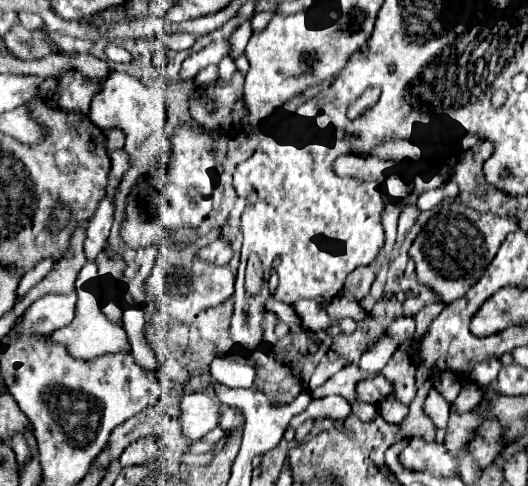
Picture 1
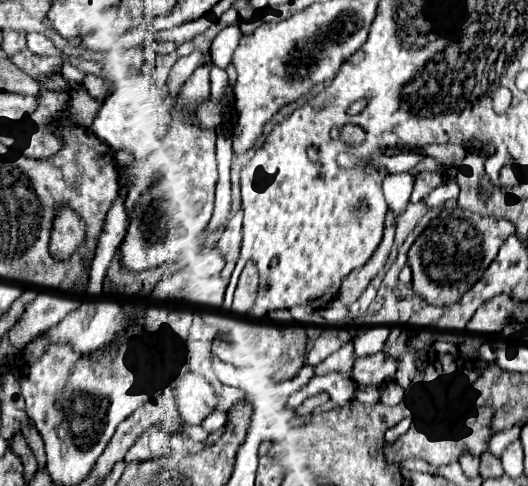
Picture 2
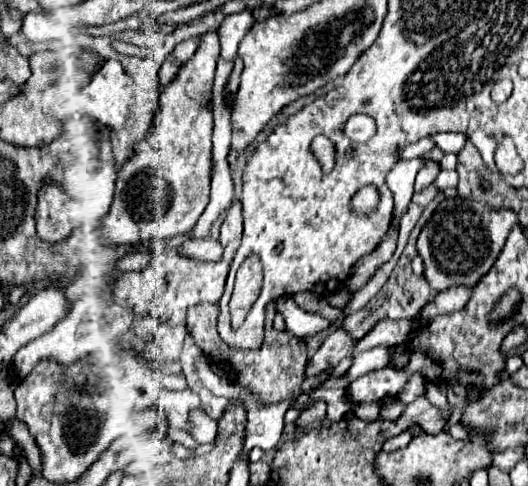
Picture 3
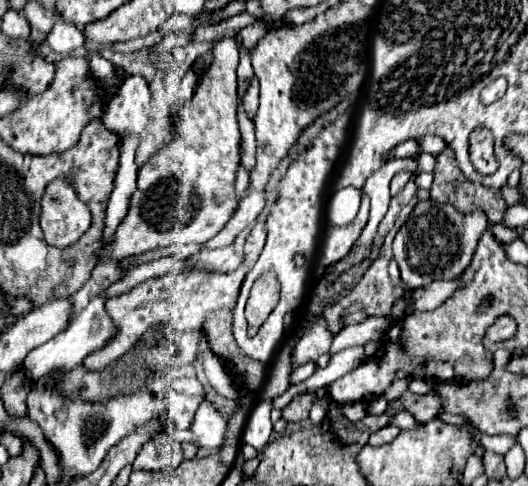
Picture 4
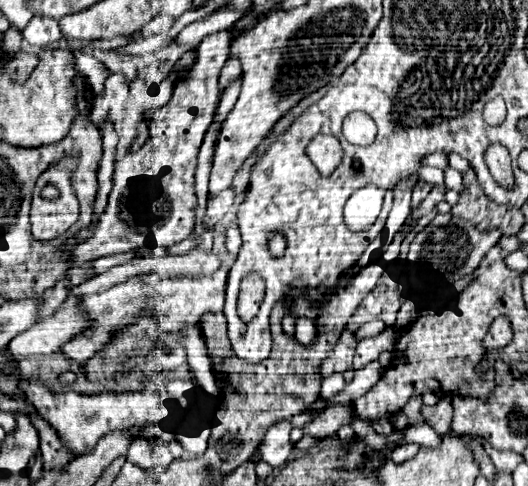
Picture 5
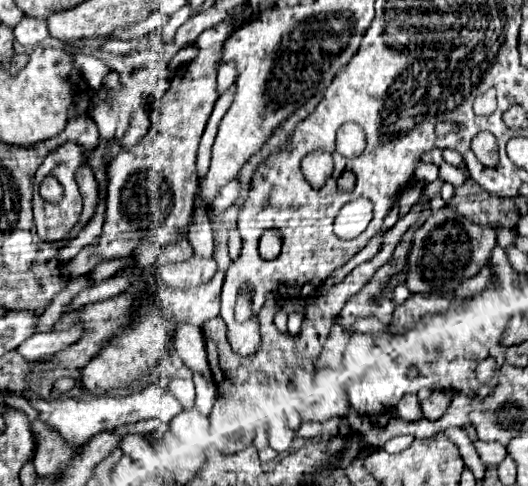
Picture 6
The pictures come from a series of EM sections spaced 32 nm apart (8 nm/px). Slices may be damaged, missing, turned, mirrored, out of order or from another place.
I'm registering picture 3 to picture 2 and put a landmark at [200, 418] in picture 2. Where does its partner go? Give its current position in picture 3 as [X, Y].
[196, 431]

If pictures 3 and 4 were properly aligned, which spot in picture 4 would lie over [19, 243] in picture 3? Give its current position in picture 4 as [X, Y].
[28, 250]

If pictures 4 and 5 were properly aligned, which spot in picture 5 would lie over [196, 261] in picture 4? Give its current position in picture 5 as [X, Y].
[177, 261]

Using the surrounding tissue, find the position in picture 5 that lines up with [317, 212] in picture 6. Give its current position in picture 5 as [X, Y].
[327, 198]

